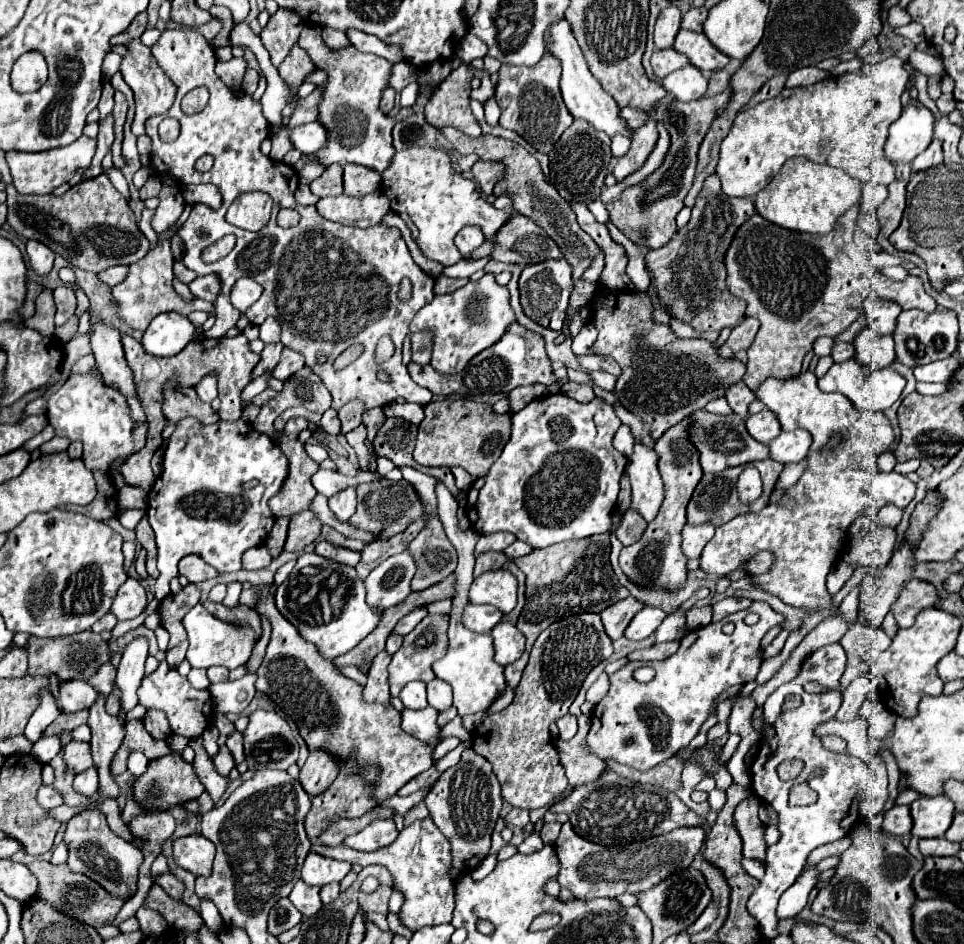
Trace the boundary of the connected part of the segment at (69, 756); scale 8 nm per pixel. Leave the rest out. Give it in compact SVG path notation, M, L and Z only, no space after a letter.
M68 742L62 748L62 758L64 758L68 770L74 774L80 774L94 766L92 754L90 754L90 744L86 744L86 742Z

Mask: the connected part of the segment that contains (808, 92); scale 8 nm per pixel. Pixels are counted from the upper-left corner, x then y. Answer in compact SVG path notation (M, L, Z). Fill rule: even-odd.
M890 56L874 66L864 64L862 70L834 76L830 80L822 80L814 86L800 88L784 88L776 98L760 102L746 112L738 112L734 124L720 146L720 160L716 166L716 174L722 180L722 190L728 196L756 196L766 184L778 174L782 164L792 156L806 156L814 162L824 162L836 168L842 168L852 178L862 182L880 182L890 184L894 180L894 164L884 158L884 144L888 136L888 128L894 120L898 120L902 112L900 96L910 80L910 74L904 68L904 60L898 56Z

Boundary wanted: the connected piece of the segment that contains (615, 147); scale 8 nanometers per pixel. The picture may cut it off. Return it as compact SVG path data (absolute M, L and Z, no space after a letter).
M616 136L612 138L612 154L616 158L622 158L630 150L630 140L626 136Z

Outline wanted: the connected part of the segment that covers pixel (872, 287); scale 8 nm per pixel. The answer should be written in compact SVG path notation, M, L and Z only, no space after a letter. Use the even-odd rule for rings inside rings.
M862 202L850 208L850 212L844 212L838 220L840 224L840 236L836 232L838 226L834 226L832 232L828 234L806 234L806 232L794 232L788 228L778 228L776 224L770 224L766 218L760 214L754 214L750 220L746 220L732 244L728 246L728 252L724 256L724 266L726 266L726 284L730 292L738 298L746 300L746 314L756 316L760 320L760 330L752 346L748 348L748 364L746 364L746 376L744 382L748 384L750 390L756 390L762 380L776 376L776 378L794 378L800 374L802 360L804 356L812 350L812 344L818 336L838 336L846 328L850 328L862 314L862 304L864 300L880 288L880 298L884 300L894 300L898 302L904 310L910 308L920 308L926 312L936 310L936 302L932 296L926 294L922 278L918 276L908 276L906 280L890 280L880 274L870 262L868 254L862 252L854 240L854 224L860 214Z

